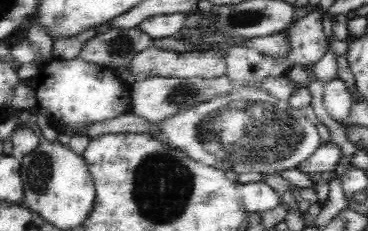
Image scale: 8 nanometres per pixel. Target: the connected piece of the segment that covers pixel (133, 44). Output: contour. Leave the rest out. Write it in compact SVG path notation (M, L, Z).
M112 28L106 33L88 39L78 51L78 58L110 70L126 68L134 55L151 46L146 32L138 28Z

